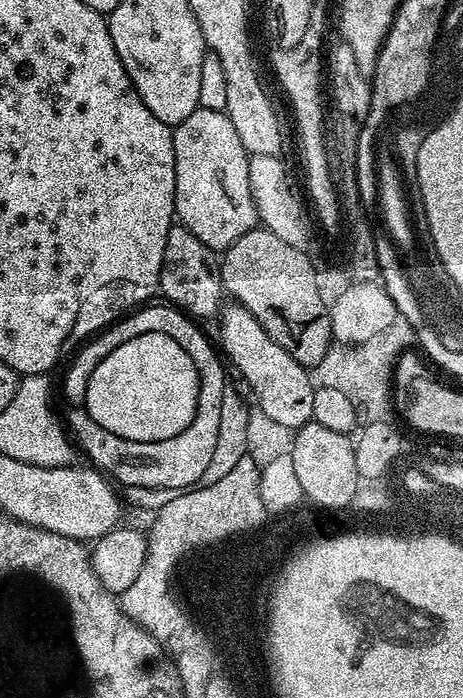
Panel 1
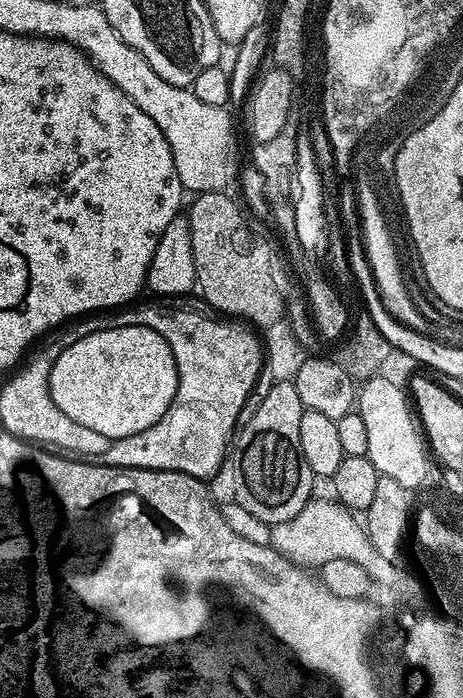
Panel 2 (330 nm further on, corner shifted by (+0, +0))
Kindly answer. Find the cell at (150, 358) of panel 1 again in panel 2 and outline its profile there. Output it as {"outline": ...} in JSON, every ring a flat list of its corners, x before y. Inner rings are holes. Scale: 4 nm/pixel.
{"outline":[[122,326,86,334,86,338,78,338,74,346,66,346,50,370,47,386,54,406,58,406,66,418,74,418,78,426,86,426,86,430,94,430,111,442,154,426,154,422,166,414,178,386,178,370,174,354,170,354,170,346,158,330,146,326]]}

